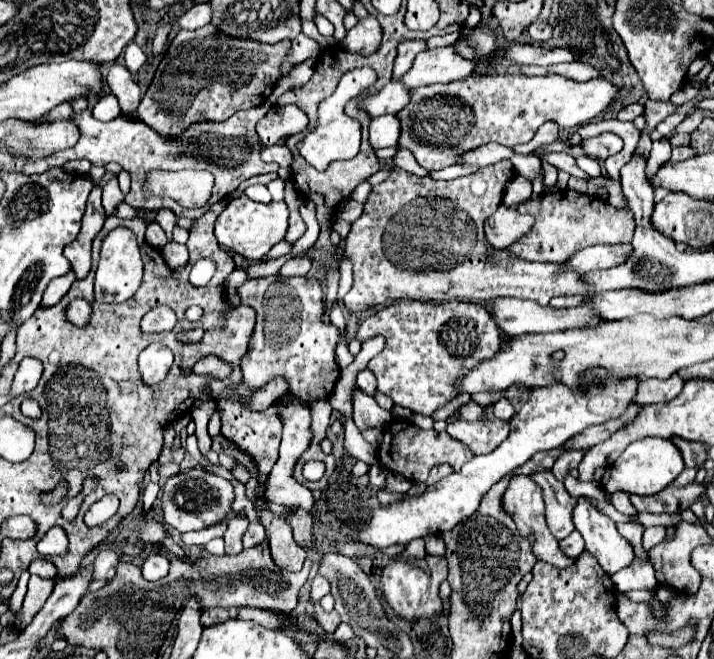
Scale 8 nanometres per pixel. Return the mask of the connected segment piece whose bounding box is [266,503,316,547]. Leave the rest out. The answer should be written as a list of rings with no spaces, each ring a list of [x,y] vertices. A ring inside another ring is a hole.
[[[268,503],[266,509],[276,515],[276,517],[282,517],[286,519],[286,523],[290,523],[292,531],[294,531],[294,539],[300,547],[312,547],[316,543],[314,539],[314,519],[308,511],[292,511],[290,507],[280,507],[276,503]]]

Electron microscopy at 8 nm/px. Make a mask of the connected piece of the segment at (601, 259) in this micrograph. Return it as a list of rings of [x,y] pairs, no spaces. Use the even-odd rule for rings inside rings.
[[[594,245],[586,247],[578,253],[574,253],[568,259],[568,265],[580,273],[588,273],[592,269],[608,269],[616,267],[618,263],[624,263],[628,255],[632,253],[632,245]]]

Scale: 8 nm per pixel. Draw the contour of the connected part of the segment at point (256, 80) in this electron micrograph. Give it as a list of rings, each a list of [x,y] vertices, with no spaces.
[[[212,25],[196,31],[180,31],[168,45],[142,97],[138,117],[160,135],[174,137],[196,121],[222,121],[234,115],[234,111],[256,107],[268,99],[278,83],[282,61],[290,49],[290,41],[266,45],[232,39]]]

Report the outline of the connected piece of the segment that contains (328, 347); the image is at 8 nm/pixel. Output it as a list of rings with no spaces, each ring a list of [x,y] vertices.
[[[270,275],[264,279],[250,279],[242,287],[238,287],[240,301],[244,305],[250,305],[256,309],[256,329],[252,335],[252,343],[248,347],[248,353],[242,357],[242,375],[244,385],[248,389],[258,389],[274,375],[284,375],[290,383],[290,395],[312,403],[316,399],[328,397],[336,385],[336,379],[340,375],[340,367],[336,363],[336,343],[338,343],[338,329],[330,323],[322,323],[324,313],[324,291],[318,279],[308,277],[282,277],[282,275]]]

